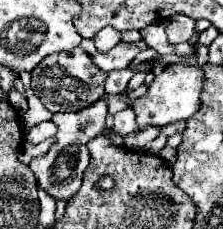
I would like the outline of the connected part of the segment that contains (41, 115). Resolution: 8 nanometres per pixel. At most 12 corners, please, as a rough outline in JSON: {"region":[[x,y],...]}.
{"region":[[29,95],[29,109],[21,115],[23,137],[37,123],[53,117],[35,95]]}

